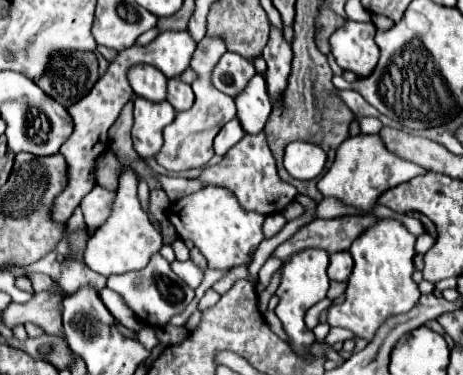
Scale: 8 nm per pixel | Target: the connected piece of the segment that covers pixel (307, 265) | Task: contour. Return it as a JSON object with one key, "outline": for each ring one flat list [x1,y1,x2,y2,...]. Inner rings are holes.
{"outline":[[317,248,315,250,303,250,303,252,291,256,283,264,283,276,281,276,281,284,277,288,279,304,275,308,275,314,283,322,283,328,289,336,291,350,301,358,313,358,309,354,309,346,315,342,315,334,305,326,303,318,311,306,315,306,317,302,321,302,327,296,327,288,329,288,327,266,329,266,329,254,325,250,317,250]]}

